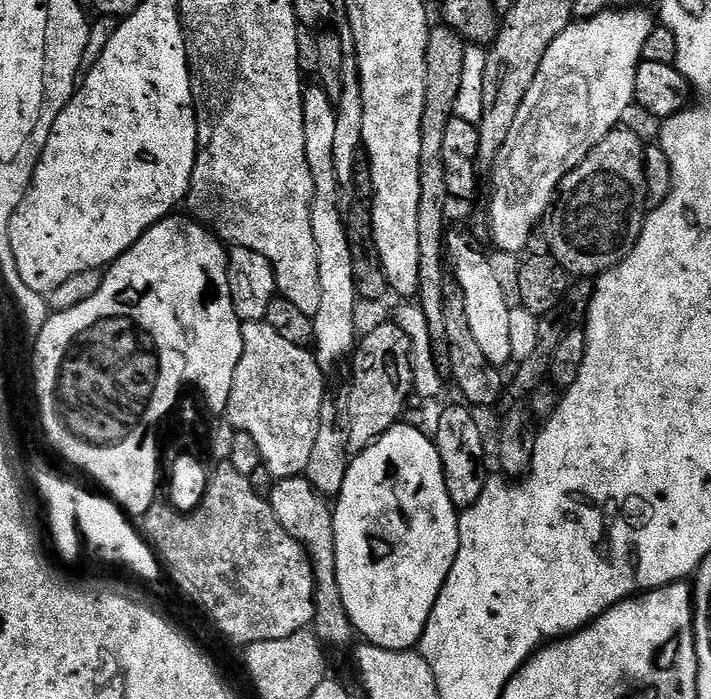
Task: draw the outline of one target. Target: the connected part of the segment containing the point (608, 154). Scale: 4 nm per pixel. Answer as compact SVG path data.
M625 126L612 129L602 142L593 146L587 158L566 178L554 193L552 207L548 209L543 221L542 232L548 239L547 251L561 264L572 278L598 278L603 272L616 268L630 254L642 234L646 215L644 203L644 150L645 141L640 141L636 132Z

